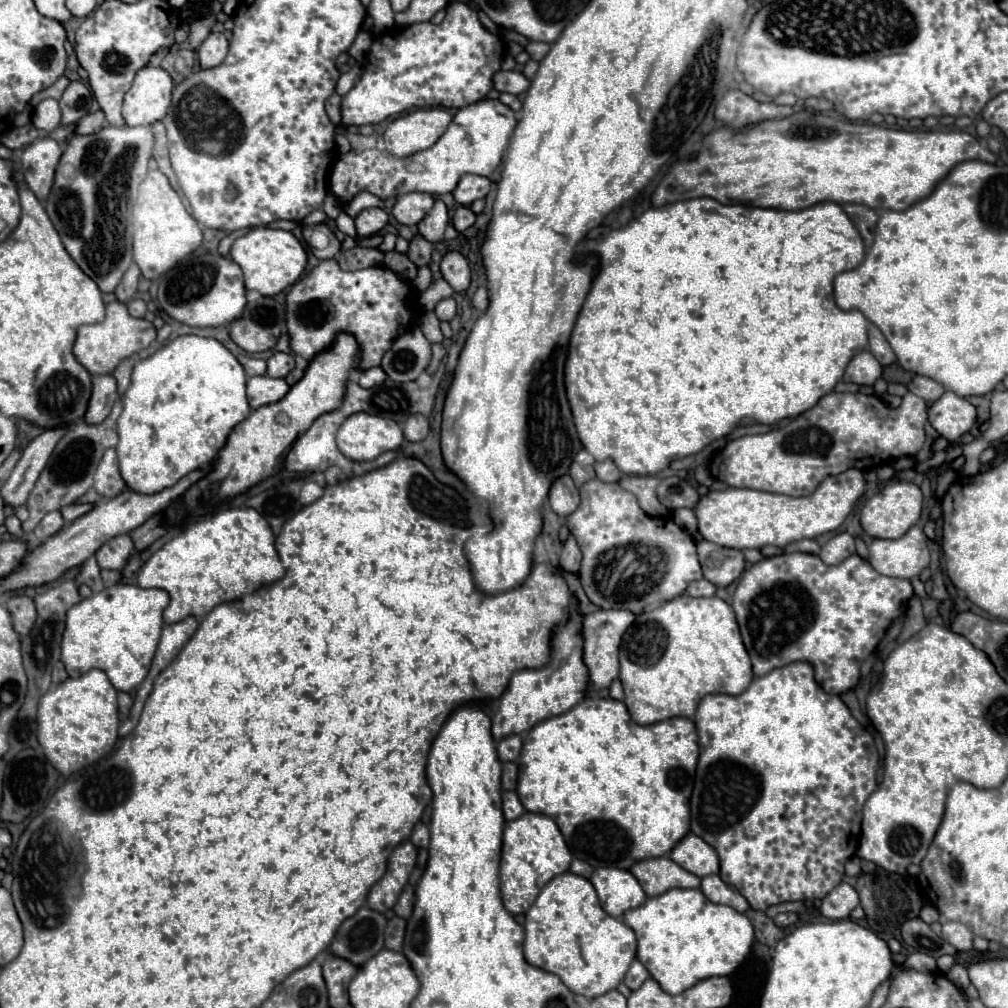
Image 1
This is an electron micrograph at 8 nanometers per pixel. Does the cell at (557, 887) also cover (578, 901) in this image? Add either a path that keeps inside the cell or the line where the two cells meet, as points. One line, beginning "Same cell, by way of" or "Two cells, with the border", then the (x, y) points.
Same cell, by way of (566, 896)

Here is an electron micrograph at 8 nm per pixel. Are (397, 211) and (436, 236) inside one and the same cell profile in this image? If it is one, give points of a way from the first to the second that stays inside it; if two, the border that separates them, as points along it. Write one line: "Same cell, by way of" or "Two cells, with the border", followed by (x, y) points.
Two cells, with the border (417, 225), (426, 217), (426, 214), (430, 213), (430, 210), (433, 210), (436, 198)

